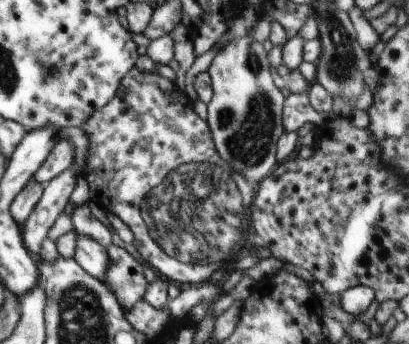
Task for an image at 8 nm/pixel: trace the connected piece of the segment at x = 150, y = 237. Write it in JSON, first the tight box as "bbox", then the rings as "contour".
{"bbox":[83,67,256,288],"contour":[[[136,67],[132,68],[122,78],[119,90],[116,95],[102,108],[96,110],[83,127],[90,138],[90,151],[88,155],[87,168],[84,174],[89,183],[90,202],[88,207],[94,213],[102,214],[110,211],[119,217],[130,229],[134,235],[133,244],[136,251],[140,253],[141,259],[147,266],[155,270],[155,273],[168,283],[175,283],[181,288],[205,284],[212,279],[216,271],[222,269],[223,262],[231,257],[243,241],[243,231],[248,231],[248,215],[252,207],[256,188],[237,172],[228,162],[225,162],[216,151],[215,143],[207,124],[196,112],[194,112],[193,101],[181,90],[175,82],[163,78],[158,73],[142,73]]]}

